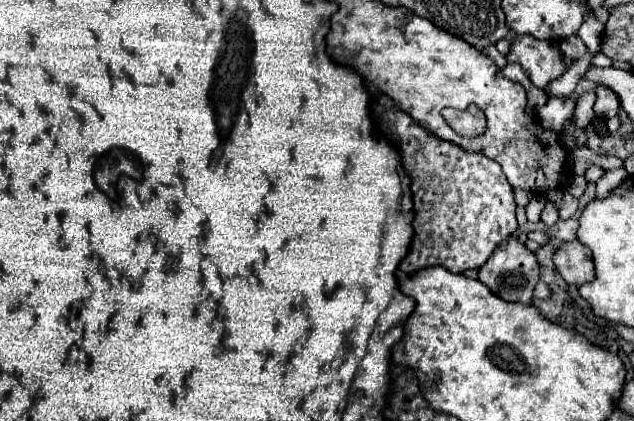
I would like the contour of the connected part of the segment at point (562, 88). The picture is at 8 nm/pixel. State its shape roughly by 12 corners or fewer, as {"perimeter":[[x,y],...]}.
{"perimeter":[[590,55],[574,61],[562,77],[546,85],[548,97],[568,97],[580,75]]}

